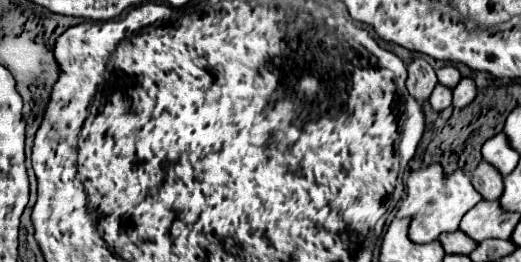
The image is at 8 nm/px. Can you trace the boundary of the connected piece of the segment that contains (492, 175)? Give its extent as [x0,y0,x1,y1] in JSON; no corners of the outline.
[472,161,504,201]

